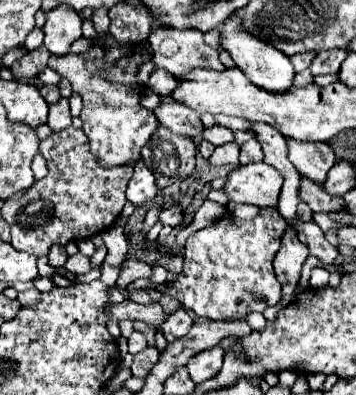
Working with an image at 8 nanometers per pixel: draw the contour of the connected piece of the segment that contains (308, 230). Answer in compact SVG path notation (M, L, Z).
M295 221L295 225L297 225L297 237L301 239L301 243L307 245L309 253L315 255L325 267L327 265L333 265L335 263L335 257L337 257L337 247L333 247L325 239L323 231L319 227L315 227L313 221L309 221L309 223Z

